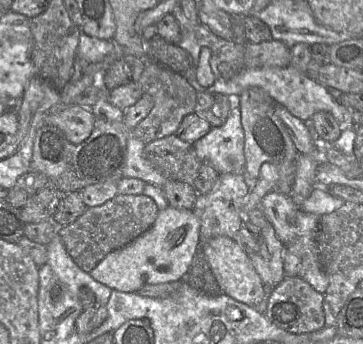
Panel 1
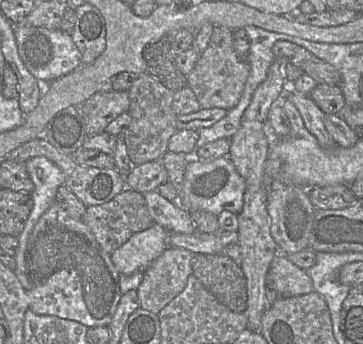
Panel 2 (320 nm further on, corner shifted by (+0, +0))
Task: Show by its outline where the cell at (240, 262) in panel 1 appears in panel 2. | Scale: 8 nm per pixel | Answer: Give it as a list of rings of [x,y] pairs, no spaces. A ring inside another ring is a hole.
[[[157,190],[145,192],[143,196],[154,223],[173,233],[190,234],[196,231],[189,213],[178,203],[166,199]]]

